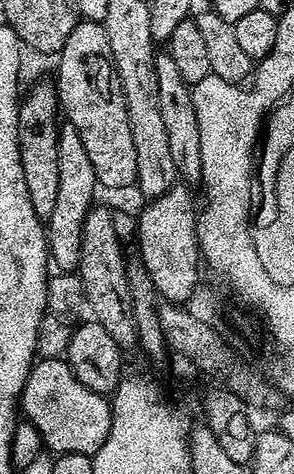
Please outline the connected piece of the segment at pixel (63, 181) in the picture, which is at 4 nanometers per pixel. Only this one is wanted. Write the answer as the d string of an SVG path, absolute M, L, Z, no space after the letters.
M61 125L57 148L58 201L54 204L54 212L46 219L48 256L51 265L57 271L72 272L79 264L83 221L94 206L92 193L98 190L98 183L94 176L94 168L90 165L90 156L86 156L86 148L82 145L82 136L78 136L73 126Z

